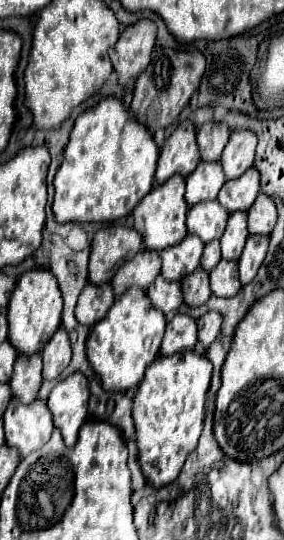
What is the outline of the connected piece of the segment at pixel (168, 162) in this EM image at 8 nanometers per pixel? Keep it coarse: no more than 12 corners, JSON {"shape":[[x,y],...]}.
{"shape":[[181,121],[161,147],[155,181],[187,177],[201,159],[195,127]]}

